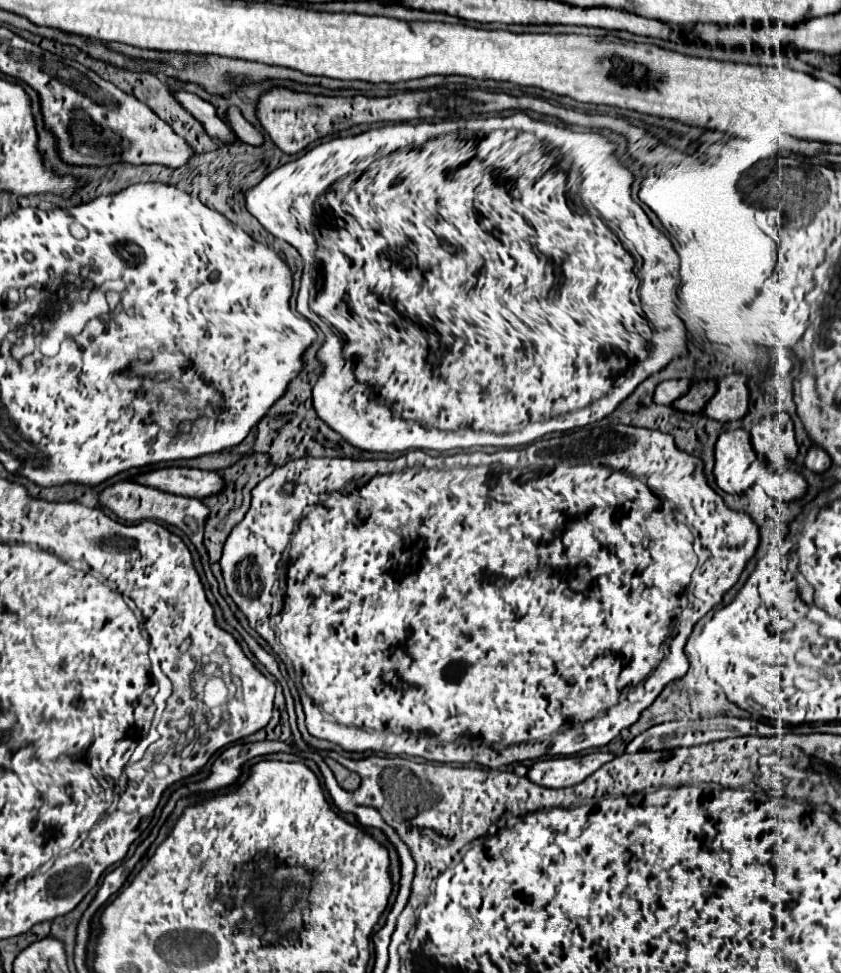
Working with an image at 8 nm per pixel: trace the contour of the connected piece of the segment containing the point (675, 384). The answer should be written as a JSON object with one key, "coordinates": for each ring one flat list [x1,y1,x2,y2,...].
{"coordinates":[[664,380,654,390,654,402,656,404,674,404,680,396,684,396,690,388,690,380]]}

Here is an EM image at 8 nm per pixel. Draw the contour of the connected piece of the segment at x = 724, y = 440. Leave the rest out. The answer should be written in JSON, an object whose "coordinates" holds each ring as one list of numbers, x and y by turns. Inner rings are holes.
{"coordinates":[[742,428,720,434,716,442,714,478,718,488,728,494,744,494,762,474,766,466,750,444,750,434]]}

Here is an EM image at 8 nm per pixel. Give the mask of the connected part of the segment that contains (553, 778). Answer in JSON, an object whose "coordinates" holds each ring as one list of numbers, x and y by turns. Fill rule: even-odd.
{"coordinates":[[594,752,586,756,568,756,568,758,546,758,538,760,530,768,528,778,546,788,566,788,580,784,612,758,614,754,610,752]]}

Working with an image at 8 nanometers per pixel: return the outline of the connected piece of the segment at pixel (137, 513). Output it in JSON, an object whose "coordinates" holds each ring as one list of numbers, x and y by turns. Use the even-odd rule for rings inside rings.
{"coordinates":[[118,482,114,486,108,486,100,494,100,502,102,502,102,506,106,506,114,514,118,514,122,520,128,520,128,522,162,520,162,522,174,524,176,528,186,532,186,536,192,540,192,544,200,550,206,576,212,580,212,572,210,572,210,564,208,564,208,552,206,552,206,548,202,544,202,540,204,540,204,524,206,524,208,514,210,514,206,504,202,504,196,498,176,496,176,494,170,494,170,492,158,492,158,488,150,488,150,486,142,486,142,484,134,484,134,482]]}

